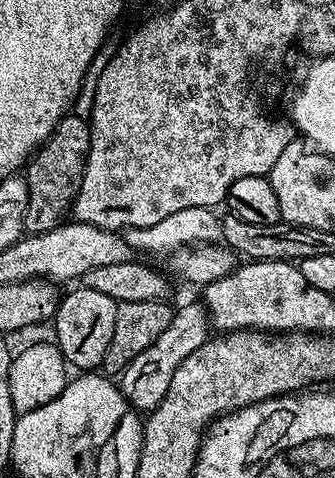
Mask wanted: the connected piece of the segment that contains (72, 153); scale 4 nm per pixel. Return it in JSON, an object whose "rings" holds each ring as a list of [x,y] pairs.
{"rings":[[[71,112],[60,120],[60,124],[56,124],[50,139],[30,155],[24,167],[24,177],[28,184],[24,227],[27,235],[43,234],[63,221],[62,213],[71,209],[74,197],[78,194],[78,185],[84,176],[89,151],[90,123]]]}

